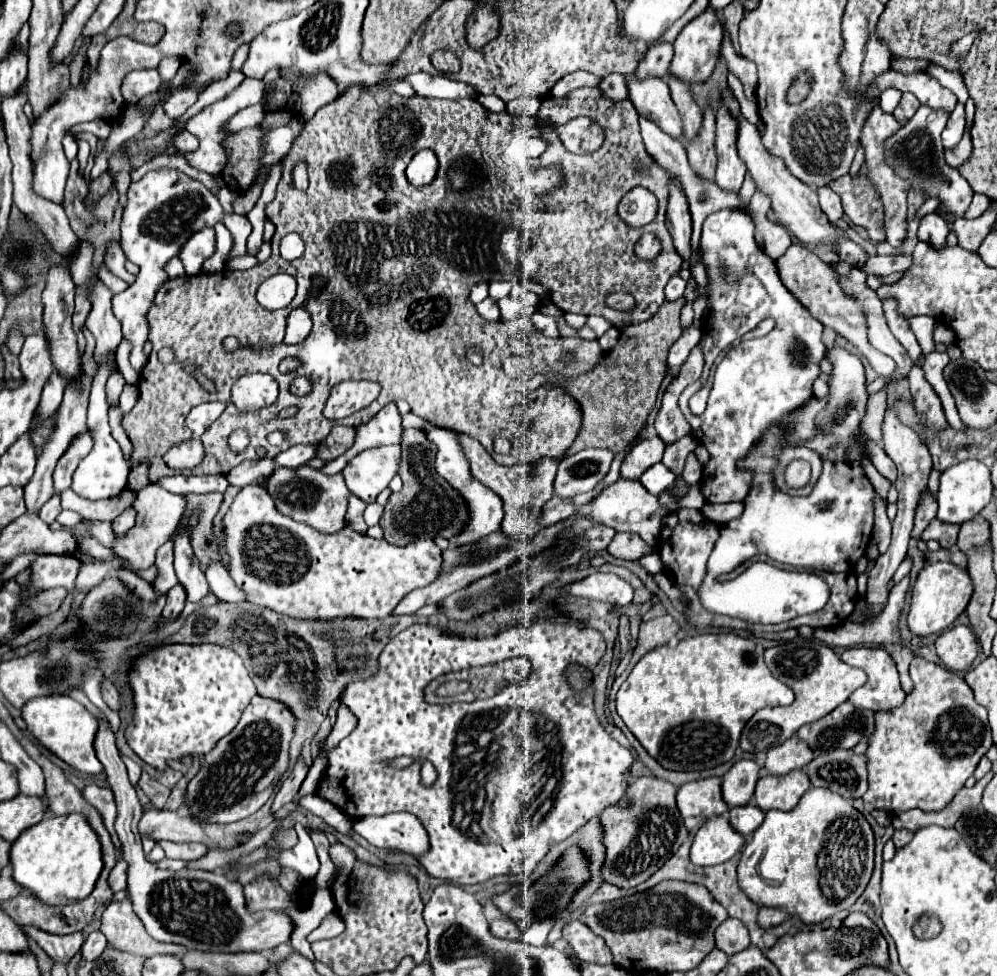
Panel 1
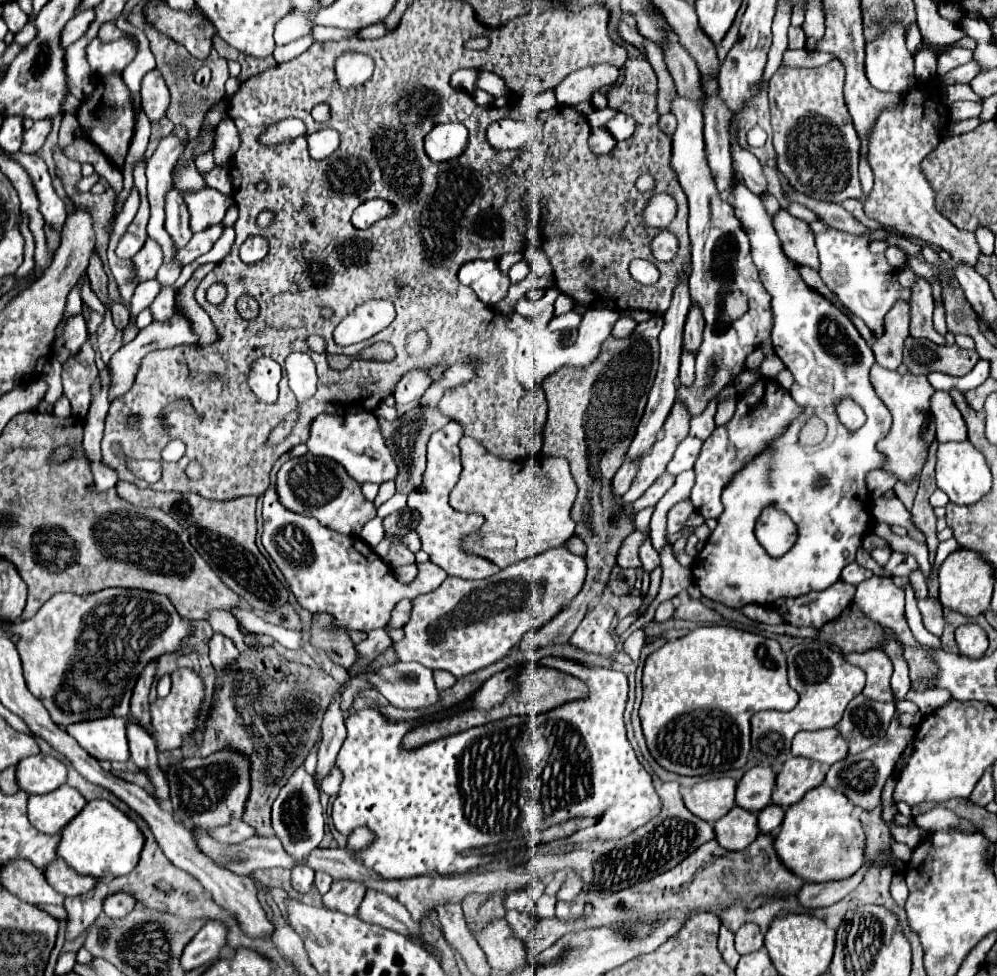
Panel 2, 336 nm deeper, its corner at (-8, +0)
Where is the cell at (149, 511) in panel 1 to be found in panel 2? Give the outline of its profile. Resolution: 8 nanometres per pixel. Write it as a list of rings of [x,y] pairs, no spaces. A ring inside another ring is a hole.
[[[214,610],[208,614],[209,624],[214,632],[219,632],[235,642],[239,652],[243,652],[247,646],[243,642],[243,634],[238,630],[237,621],[232,614],[222,610]]]

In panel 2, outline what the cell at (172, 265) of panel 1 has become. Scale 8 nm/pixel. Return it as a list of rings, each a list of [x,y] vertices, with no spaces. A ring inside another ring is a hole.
[[[149,238],[145,242],[145,246],[133,258],[133,272],[135,272],[137,284],[141,284],[145,280],[153,280],[157,276],[157,270],[161,268],[161,262],[163,262],[161,248],[155,240]]]

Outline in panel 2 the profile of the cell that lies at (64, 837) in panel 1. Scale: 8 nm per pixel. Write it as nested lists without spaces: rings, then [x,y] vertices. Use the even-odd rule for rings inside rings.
[[[107,800],[87,802],[87,806],[59,834],[61,840],[57,844],[57,856],[65,860],[65,864],[77,874],[97,880],[129,874],[137,866],[145,842],[137,824],[129,820],[121,810],[113,808]]]

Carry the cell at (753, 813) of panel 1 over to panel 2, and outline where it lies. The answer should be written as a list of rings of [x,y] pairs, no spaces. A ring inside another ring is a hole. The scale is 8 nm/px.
[[[769,804],[767,808],[759,810],[759,814],[757,814],[759,830],[761,830],[761,832],[775,832],[775,830],[781,826],[783,816],[785,816],[785,810],[783,810],[781,806]]]

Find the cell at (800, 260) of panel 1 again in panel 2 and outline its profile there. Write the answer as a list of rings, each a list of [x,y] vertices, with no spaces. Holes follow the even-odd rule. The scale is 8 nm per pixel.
[[[907,336],[903,344],[903,364],[913,374],[943,372],[951,376],[965,376],[977,364],[979,354],[975,350],[963,350],[955,346],[939,346],[927,338]]]

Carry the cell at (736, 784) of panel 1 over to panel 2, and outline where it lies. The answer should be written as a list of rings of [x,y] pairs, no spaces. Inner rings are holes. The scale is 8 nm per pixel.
[[[755,766],[743,774],[737,784],[737,806],[759,812],[771,804],[771,790],[775,786],[775,772],[769,766]]]

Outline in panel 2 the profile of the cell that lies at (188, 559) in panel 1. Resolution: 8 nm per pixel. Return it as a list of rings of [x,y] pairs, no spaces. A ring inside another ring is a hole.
[[[219,632],[213,634],[213,638],[211,638],[211,642],[209,642],[209,650],[211,650],[211,662],[213,662],[215,670],[217,670],[217,676],[219,676],[231,662],[235,662],[235,658],[237,658],[237,654],[239,654],[239,650],[235,648],[233,640],[227,638],[227,636],[223,636],[223,634],[219,634]]]

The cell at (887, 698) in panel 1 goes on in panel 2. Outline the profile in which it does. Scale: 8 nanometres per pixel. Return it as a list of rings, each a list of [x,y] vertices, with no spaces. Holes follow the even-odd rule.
[[[883,650],[851,652],[851,654],[845,654],[843,658],[849,664],[859,666],[861,670],[867,672],[867,684],[863,688],[863,696],[877,700],[877,702],[895,702],[893,690],[889,686],[893,666]]]

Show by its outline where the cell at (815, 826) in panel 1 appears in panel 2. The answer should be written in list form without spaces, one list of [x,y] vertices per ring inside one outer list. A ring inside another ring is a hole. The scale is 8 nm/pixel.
[[[821,784],[789,806],[775,838],[781,864],[805,882],[833,882],[851,878],[865,864],[865,830],[853,814],[855,806],[837,790]]]

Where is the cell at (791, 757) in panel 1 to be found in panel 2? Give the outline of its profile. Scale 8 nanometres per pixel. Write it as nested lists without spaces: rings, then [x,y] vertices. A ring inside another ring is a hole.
[[[835,728],[815,730],[815,732],[799,732],[793,738],[793,756],[803,756],[825,766],[831,766],[847,756],[847,742],[839,736]]]

